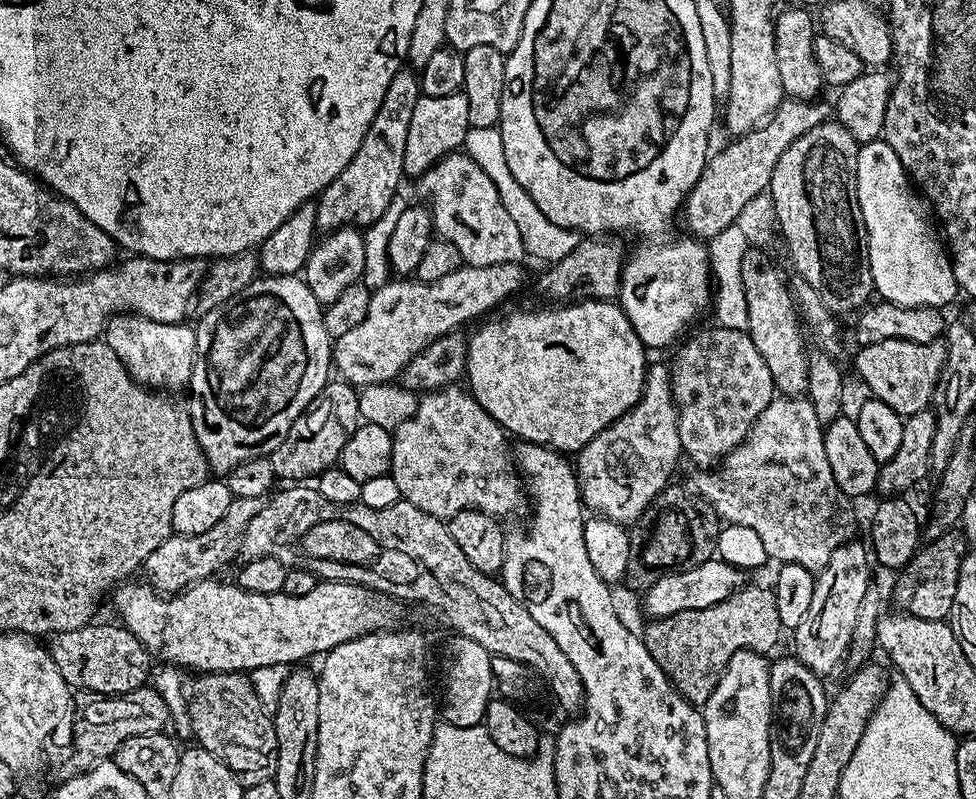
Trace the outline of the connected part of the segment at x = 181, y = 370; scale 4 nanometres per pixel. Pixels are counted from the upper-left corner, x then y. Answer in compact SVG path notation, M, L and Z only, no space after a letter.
M117 314L108 321L102 339L118 354L132 379L152 390L180 388L192 378L192 363L196 361L196 329L187 323L163 324L141 316Z

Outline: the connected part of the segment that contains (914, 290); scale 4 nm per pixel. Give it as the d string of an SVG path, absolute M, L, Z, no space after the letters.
M882 138L859 145L856 154L856 193L858 206L862 210L862 218L868 231L868 257L875 295L881 301L907 308L943 309L944 304L950 303L955 296L958 296L952 261L942 243L941 233L934 227L929 209L914 191L902 162L898 162L898 154L894 154L894 150Z

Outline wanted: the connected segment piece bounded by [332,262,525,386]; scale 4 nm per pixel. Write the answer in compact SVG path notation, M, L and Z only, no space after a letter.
M523 263L495 264L494 266L470 266L464 264L454 274L438 278L438 282L422 284L415 278L392 278L387 284L375 289L370 298L370 310L362 318L359 326L342 334L334 341L332 363L335 371L353 386L365 384L386 384L397 379L400 371L407 369L412 361L419 357L428 345L433 344L440 336L457 331L467 320L496 308L507 296L512 296L524 284Z

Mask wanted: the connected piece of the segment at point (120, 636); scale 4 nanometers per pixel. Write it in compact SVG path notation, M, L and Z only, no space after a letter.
M93 622L85 628L57 632L51 637L50 651L58 674L73 690L85 688L97 697L121 696L145 687L154 672L154 660L146 646L123 623L99 624Z

